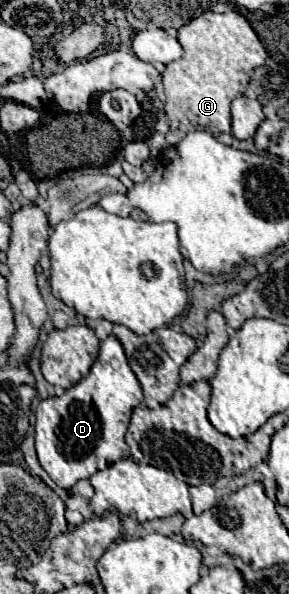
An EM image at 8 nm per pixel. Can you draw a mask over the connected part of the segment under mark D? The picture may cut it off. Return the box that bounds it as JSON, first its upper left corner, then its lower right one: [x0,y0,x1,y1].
[35,335,141,489]

